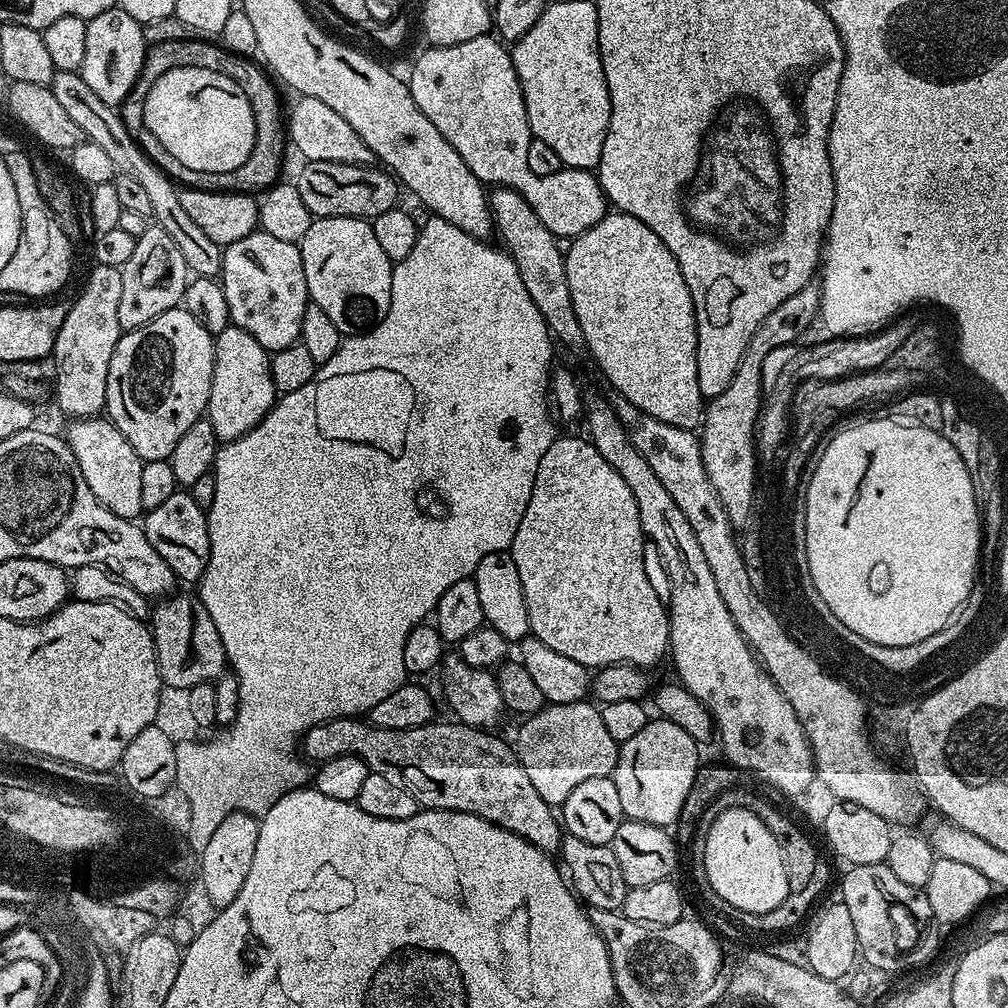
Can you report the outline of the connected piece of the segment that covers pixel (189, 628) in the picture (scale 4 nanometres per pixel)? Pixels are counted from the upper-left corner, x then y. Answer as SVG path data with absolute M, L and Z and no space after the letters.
M195 595L164 598L151 609L150 631L156 647L156 661L163 687L190 689L199 684L210 684L226 671L228 655L224 653L218 626Z

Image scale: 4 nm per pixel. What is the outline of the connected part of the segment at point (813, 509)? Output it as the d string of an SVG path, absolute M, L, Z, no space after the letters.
M884 418L867 420L861 424L855 424L849 428L842 429L837 433L830 444L825 447L822 458L818 458L816 461L816 464L813 466L813 474L806 481L806 484L805 534L808 569L810 570L810 578L814 582L818 594L822 594L822 602L826 602L826 606L830 606L834 618L838 618L838 622L842 622L842 626L850 626L850 630L854 630L854 634L858 634L861 640L880 644L882 647L910 646L911 643L921 642L924 638L928 638L932 634L938 634L940 630L947 627L953 617L957 615L961 605L973 595L974 589L972 589L972 583L976 580L976 559L980 556L980 550L982 551L980 509L976 506L974 486L972 485L966 464L962 458L958 456L958 451L954 450L954 446L952 446L943 436L932 436L932 432L916 432L916 428L896 428L896 420L887 420Z

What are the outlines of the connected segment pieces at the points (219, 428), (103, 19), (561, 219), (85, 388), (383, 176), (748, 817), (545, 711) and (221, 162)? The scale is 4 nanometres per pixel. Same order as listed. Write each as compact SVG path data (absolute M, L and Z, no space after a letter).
M230 326L215 333L214 374L210 386L206 419L214 426L217 441L227 442L244 436L258 422L278 399L278 393L270 374L270 353L246 330Z
M118 6L88 20L86 54L79 73L86 86L90 86L90 90L94 90L102 102L119 106L126 94L130 94L144 61L146 43L143 30L144 25L134 22L134 18L130 18L130 14Z
M492 34L479 36L478 38L470 38L470 42L458 42L458 46L442 46L441 48L425 47L425 52L422 53L420 57L415 57L413 63L413 78L409 81L407 86L409 90L412 91L412 97L418 106L418 110L422 110L422 114L426 114L426 118L430 118L430 122L434 122L434 126L438 126L438 134L442 134L442 138L446 138L446 142L450 142L450 146L454 146L454 150L458 150L462 162L466 162L466 166L480 179L481 184L485 186L509 188L518 194L522 194L522 198L526 198L526 202L530 202L530 210L534 210L534 214L538 214L538 218L542 218L542 226L546 226L546 230L550 230L553 236L557 238L563 238L563 236L575 238L582 235L586 230L590 230L590 226L594 226L598 223L609 211L610 205L595 171L586 168L561 167L559 172L539 176L538 174L534 174L534 170L530 170L530 166L524 164L524 146L526 143L524 95L518 82L518 74L514 70L511 51L509 51L507 47L503 47L505 47L505 45Z
M93 267L84 289L76 301L71 301L66 322L62 322L62 330L58 330L56 345L52 348L51 363L56 363L56 388L54 384L54 400L68 418L96 418L106 408L106 378L110 370L110 358L114 354L114 346L120 341L122 329L118 322L118 302L122 299L122 278L118 268Z
M310 160L303 165L305 168L294 177L294 183L298 194L302 194L302 202L306 202L306 210L312 212L313 217L345 216L346 218L358 218L359 220L371 220L378 214L386 214L386 210L397 207L396 200L402 193L401 185L393 173L380 166L366 164L343 164L342 162L322 162Z
M732 807L718 818L710 826L710 832L706 836L706 848L702 871L708 879L708 884L715 896L730 902L738 910L746 910L750 914L766 914L783 909L784 899L790 896L788 883L786 882L786 862L784 861L785 849L780 848L777 833L771 832L749 808Z
M587 699L569 704L548 704L529 715L514 739L516 757L522 762L534 790L547 804L562 806L570 790L589 778L611 776L616 769L620 745L610 738L600 708Z
M194 64L166 70L166 74L162 74L158 82L154 82L154 86L150 86L150 94L146 94L144 103L144 121L150 134L154 134L158 142L162 142L165 153L171 159L182 162L182 166L190 170L199 172L229 172L243 168L254 150L256 141L254 110L242 86L238 86L238 82L230 82L226 74L198 68Z

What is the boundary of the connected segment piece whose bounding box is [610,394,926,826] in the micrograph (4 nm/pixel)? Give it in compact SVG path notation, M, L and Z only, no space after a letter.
M622 395L613 397L610 400L612 409L618 414L618 422L626 430L630 442L634 442L634 450L650 462L650 470L654 470L658 482L666 486L678 510L686 514L686 522L690 522L690 530L694 530L694 538L698 538L698 546L702 546L702 554L706 554L706 562L714 573L718 594L722 594L722 602L726 602L726 610L730 610L730 618L734 618L770 679L782 690L790 706L794 706L812 747L819 783L824 783L836 795L837 801L866 806L866 810L874 810L874 814L896 826L915 825L912 823L926 809L925 797L910 780L908 785L907 778L898 769L884 764L883 758L876 753L868 737L864 697L856 688L831 676L823 668L825 665L789 634L781 617L751 586L737 529L722 506L722 498L718 498L714 486L710 486L710 478L706 478L699 435L691 428L670 426L670 422L650 418L650 414L638 410L634 402Z

